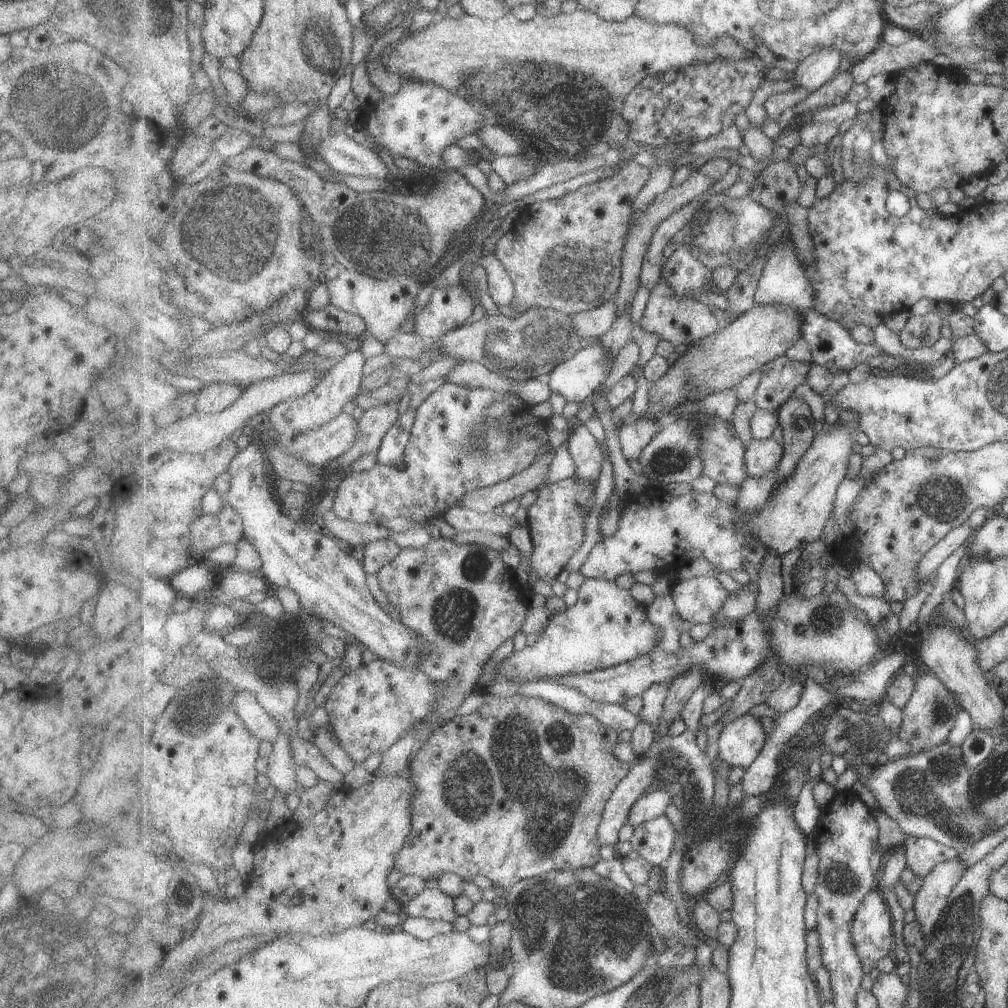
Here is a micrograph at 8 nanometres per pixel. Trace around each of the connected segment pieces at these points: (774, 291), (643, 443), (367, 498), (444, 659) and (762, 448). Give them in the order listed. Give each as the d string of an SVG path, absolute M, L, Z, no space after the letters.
M791 240L782 246L778 246L771 254L757 291L757 304L784 304L801 310L814 309L816 306L814 284L810 282L806 268L801 264L797 244L794 241Z
M633 420L620 432L626 459L640 460L650 442L662 432L666 420Z
M447 383L440 390L436 390L422 404L416 416L416 424L412 430L412 438L407 449L406 462L402 468L394 466L380 466L373 469L348 473L342 480L335 497L333 509L340 518L352 520L359 524L376 524L388 518L399 516L412 518L443 517L450 508L462 504L468 492L475 492L480 488L495 486L509 480L531 468L534 462L546 452L548 446L549 420L542 420L532 412L532 405L523 396L516 396L510 392L492 389L468 388L458 384Z
M442 537L433 538L421 548L404 548L394 562L380 570L379 580L390 603L401 610L404 624L412 628L412 632L422 640L424 654L420 656L422 660L419 668L432 680L449 685L442 690L444 698L440 700L440 706L432 712L427 722L436 718L455 719L456 710L464 704L464 700L478 691L478 681L484 674L484 666L492 658L492 654L504 642L524 631L527 623L530 608L526 602L520 602L522 594L518 594L518 588L514 590L514 586L504 586L504 582L512 580L510 566L494 548L482 544L458 544Z
M773 438L755 439L747 448L748 472L752 477L760 478L769 472L778 471L785 455L786 446Z

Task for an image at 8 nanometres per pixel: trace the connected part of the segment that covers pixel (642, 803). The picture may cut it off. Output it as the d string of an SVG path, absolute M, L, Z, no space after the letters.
M661 789L645 794L634 804L630 818L628 818L628 824L637 827L640 824L651 822L654 818L666 815L673 802L674 796Z

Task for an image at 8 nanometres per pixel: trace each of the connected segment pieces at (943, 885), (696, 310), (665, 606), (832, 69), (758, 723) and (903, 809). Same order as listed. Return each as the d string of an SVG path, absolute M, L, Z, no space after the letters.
M954 858L936 866L932 874L925 879L923 887L916 894L914 908L925 935L934 932L944 913L948 896L961 878L960 858Z
M663 276L658 284L653 288L649 305L640 322L639 331L642 333L657 334L666 341L672 342L675 346L686 345L693 347L702 338L715 334L721 328L721 319L714 315L714 307L706 302L698 300L688 300L688 298L678 298L672 286L666 284Z
M670 591L664 596L657 596L654 603L648 608L650 620L654 624L662 626L664 631L664 638L660 647L666 648L670 652L680 652L682 650L682 624L685 620L678 612L673 592Z
M822 48L808 56L807 60L800 63L796 69L795 81L798 89L806 88L810 92L816 92L826 82L833 80L840 70L844 59L844 52L840 48Z
M746 714L725 728L718 757L732 768L750 768L759 760L769 738L762 720Z
M944 742L928 752L883 760L878 765L868 764L859 758L850 767L858 770L860 778L868 778L867 786L881 808L900 824L906 834L944 845L960 841L960 846L955 844L956 852L960 853L984 838L990 828L990 820L982 812L973 811L972 802L966 796L972 770L963 756L963 746Z

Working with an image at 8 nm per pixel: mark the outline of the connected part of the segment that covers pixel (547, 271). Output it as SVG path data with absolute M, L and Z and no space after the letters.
M632 161L613 177L523 209L512 231L499 240L495 250L515 283L517 294L512 306L521 315L532 308L545 307L574 316L576 313L596 310L619 294L623 284L623 257L631 223L635 218L636 198L646 188L652 174L646 165Z

